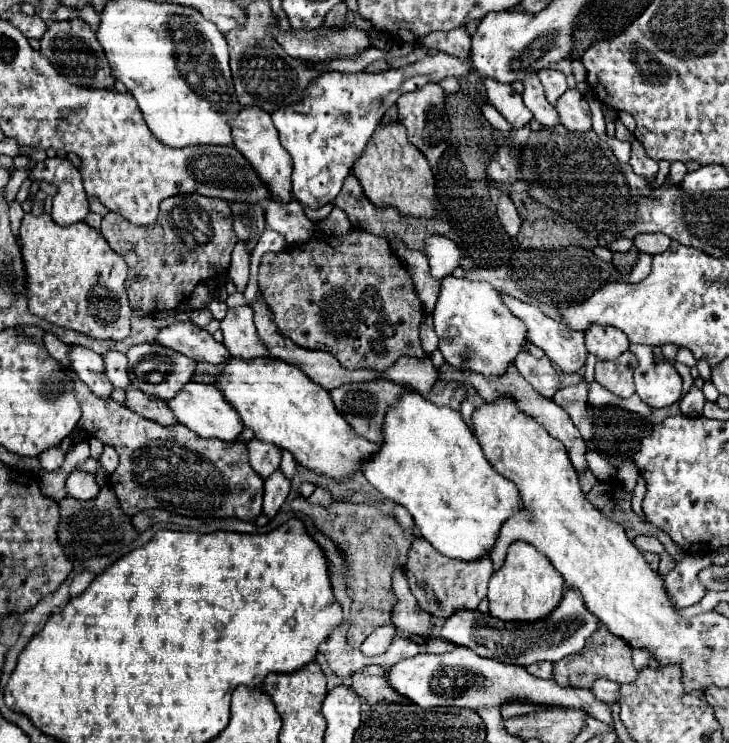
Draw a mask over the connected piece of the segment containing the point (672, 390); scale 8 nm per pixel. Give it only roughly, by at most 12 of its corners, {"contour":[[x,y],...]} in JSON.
{"contour":[[631,344],[635,388],[651,408],[683,394],[671,362],[657,362],[651,346]]}

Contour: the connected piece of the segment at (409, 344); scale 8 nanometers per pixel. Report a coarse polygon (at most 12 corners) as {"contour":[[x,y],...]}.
{"contour":[[387,236],[265,254],[277,328],[345,368],[423,356]]}

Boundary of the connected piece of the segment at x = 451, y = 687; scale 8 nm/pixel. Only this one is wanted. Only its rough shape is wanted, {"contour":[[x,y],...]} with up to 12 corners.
{"contour":[[467,646],[389,670],[411,702],[469,710],[573,706],[613,724],[591,690],[557,686]]}

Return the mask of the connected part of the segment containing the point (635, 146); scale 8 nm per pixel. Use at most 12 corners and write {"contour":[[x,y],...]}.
{"contour":[[631,140],[631,162],[635,174],[653,178],[657,162],[651,160],[643,144]]}

